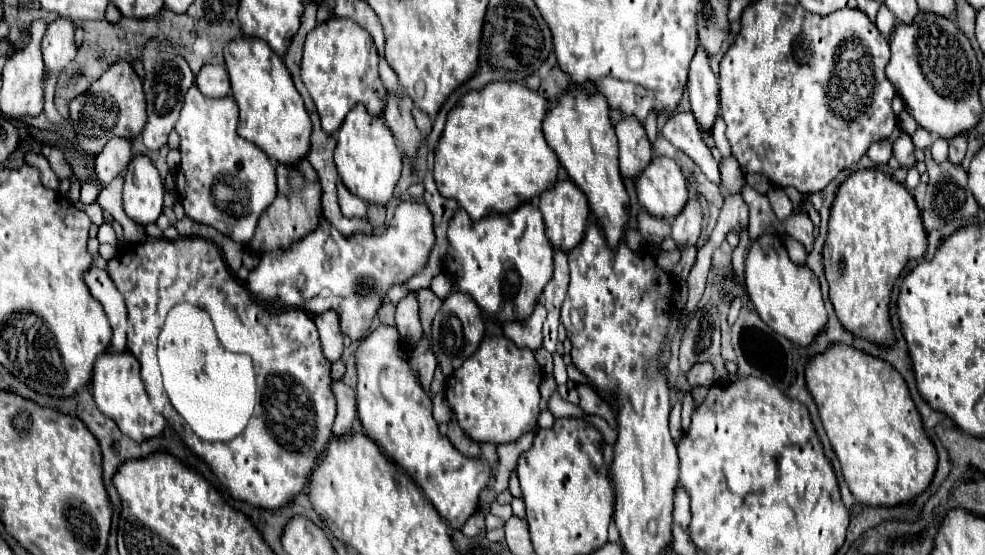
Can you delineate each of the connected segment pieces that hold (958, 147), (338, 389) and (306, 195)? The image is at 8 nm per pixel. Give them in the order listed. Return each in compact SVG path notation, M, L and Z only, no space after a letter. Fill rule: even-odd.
M960 134L960 136L950 140L950 156L948 156L948 160L952 164L962 164L964 154L966 154L966 136Z
M334 382L332 384L336 402L338 402L338 414L334 420L334 438L346 438L352 434L356 428L356 394L350 386L344 382Z
M300 160L296 166L278 164L276 176L278 176L278 194L276 194L274 202L266 208L266 212L260 216L258 226L256 226L256 234L248 244L248 248L252 252L256 252L256 254L262 254L262 252L268 252L268 250L280 250L280 248L290 246L292 242L296 242L302 236L306 236L308 232L312 232L316 228L316 224L318 224L318 218L322 216L320 182L318 182L318 176L316 176L316 172L314 172L314 168L310 166L308 160ZM292 170L298 170L304 176L304 186L300 190L294 190L288 184L288 178L290 178Z

